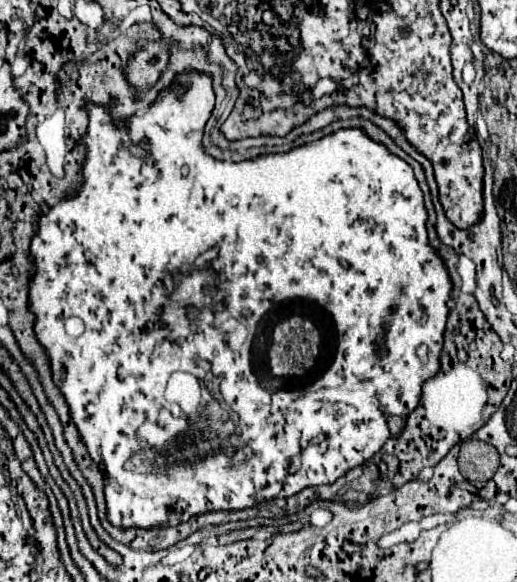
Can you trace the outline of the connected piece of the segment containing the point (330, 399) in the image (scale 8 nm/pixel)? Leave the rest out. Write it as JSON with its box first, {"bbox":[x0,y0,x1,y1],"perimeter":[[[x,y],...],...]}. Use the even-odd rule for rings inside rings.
{"bbox":[30,69,452,529],"perimeter":[[[188,69],[188,71],[180,73],[180,75],[176,75],[174,85],[176,87],[186,87],[184,95],[176,95],[176,93],[172,95],[170,91],[162,91],[146,113],[130,115],[124,121],[126,123],[124,127],[118,127],[114,123],[114,117],[112,117],[112,113],[108,111],[106,105],[96,105],[92,101],[84,101],[84,111],[88,113],[88,131],[76,141],[76,143],[84,145],[84,149],[86,149],[86,161],[82,163],[82,181],[80,181],[78,191],[74,195],[68,195],[66,199],[62,199],[62,203],[56,203],[54,207],[40,211],[38,219],[34,221],[38,231],[36,231],[36,235],[34,235],[32,243],[30,243],[30,259],[34,263],[34,275],[30,277],[30,311],[34,311],[36,316],[34,333],[36,333],[38,343],[42,343],[42,347],[44,347],[48,359],[50,359],[50,369],[52,369],[52,375],[54,375],[54,383],[58,383],[58,389],[62,391],[62,395],[64,395],[64,399],[66,399],[66,403],[70,407],[70,417],[74,419],[74,423],[78,427],[80,439],[88,447],[88,453],[90,453],[92,461],[96,461],[98,469],[104,471],[106,517],[114,527],[120,527],[120,529],[128,529],[128,527],[136,527],[136,529],[168,527],[170,519],[172,519],[172,513],[176,515],[176,511],[180,511],[178,523],[172,523],[172,525],[180,525],[180,523],[184,523],[184,521],[188,521],[188,519],[192,519],[196,515],[204,515],[204,513],[210,513],[210,511],[240,511],[240,509],[246,509],[246,507],[256,507],[258,503],[272,499],[272,497],[268,497],[270,493],[264,493],[264,489],[268,489],[268,487],[272,487],[276,483],[284,485],[278,495],[292,497],[292,495],[300,493],[306,487],[330,485],[336,479],[340,479],[342,475],[346,475],[346,471],[350,471],[354,467],[360,467],[362,463],[372,459],[384,447],[386,439],[392,437],[386,415],[390,413],[394,417],[408,417],[418,407],[422,383],[426,379],[434,377],[440,371],[440,351],[442,351],[442,343],[444,343],[444,327],[446,327],[448,313],[450,313],[448,301],[450,301],[450,291],[452,291],[452,279],[448,275],[448,269],[446,269],[444,259],[440,257],[440,253],[434,247],[430,247],[428,229],[426,229],[428,211],[424,207],[424,193],[422,193],[422,189],[420,189],[420,185],[418,185],[418,181],[414,177],[412,167],[404,159],[400,159],[398,155],[392,155],[382,143],[370,139],[364,133],[364,129],[348,127],[348,129],[338,129],[338,131],[334,131],[334,133],[330,133],[330,135],[326,135],[326,137],[322,137],[318,141],[312,141],[312,143],[306,143],[302,147],[290,149],[286,153],[258,155],[256,159],[246,159],[246,161],[240,161],[240,163],[220,161],[220,159],[214,159],[212,155],[208,155],[204,151],[204,147],[202,147],[204,125],[206,125],[206,121],[210,119],[210,115],[214,111],[214,99],[216,99],[214,89],[212,89],[212,75],[200,73],[196,69]],[[192,261],[194,261],[194,273],[188,276],[178,275],[173,278],[175,289],[170,297],[169,293],[167,294],[162,308],[161,326],[169,327],[171,331],[169,334],[170,340],[180,339],[178,341],[166,341],[168,329],[158,329],[160,305],[162,305],[162,287],[170,291],[172,289],[170,273],[176,273],[180,269],[182,269],[182,273],[190,273],[192,271]],[[210,265],[214,265],[214,269],[222,275],[222,283],[218,285],[218,297],[224,297],[226,311],[234,319],[238,319],[240,323],[245,324],[248,329],[248,337],[240,349],[232,349],[228,345],[225,336],[216,329],[219,322],[223,321],[223,316],[226,316],[226,313],[215,314],[214,318],[212,313],[204,311],[202,317],[200,317],[198,329],[198,316],[193,319],[186,318],[184,309],[189,305],[197,307],[199,313],[207,306],[213,312],[223,310],[221,304],[212,304],[209,296],[210,287],[215,286],[220,281],[217,276],[214,277],[214,271],[212,271]],[[286,299],[308,299],[308,301],[316,303],[316,329],[320,331],[320,349],[318,349],[318,357],[316,357],[314,367],[308,373],[300,375],[300,377],[278,377],[278,375],[274,375],[272,369],[270,369],[270,351],[252,351],[254,349],[252,347],[253,338],[257,329],[255,324],[260,323],[260,319],[276,303],[282,303]],[[70,315],[80,317],[84,321],[84,325],[86,325],[86,331],[80,337],[70,337],[64,331],[64,319],[70,317]],[[150,323],[154,325],[154,331],[152,333],[142,333],[140,329],[150,325]],[[420,343],[426,343],[428,351],[430,351],[426,365],[422,365],[420,359],[414,353],[414,349]],[[200,353],[206,353],[206,355],[202,355],[202,359],[208,359],[210,365],[212,365],[212,379],[210,381],[216,381],[218,391],[222,395],[222,401],[232,409],[232,413],[236,413],[236,429],[238,429],[238,437],[240,437],[240,449],[236,453],[230,453],[230,455],[226,451],[213,452],[204,458],[198,458],[191,464],[178,461],[172,465],[167,465],[166,469],[140,468],[140,465],[138,469],[130,461],[130,457],[132,457],[132,423],[138,423],[138,417],[148,415],[148,405],[146,403],[150,403],[150,401],[144,399],[146,397],[144,393],[162,393],[162,378],[165,384],[170,374],[182,369],[184,365],[186,365],[186,370],[196,372],[204,391],[211,390],[212,385],[205,381],[205,370],[195,363]],[[290,457],[300,459],[300,467],[298,467],[296,473],[288,471]]]}

